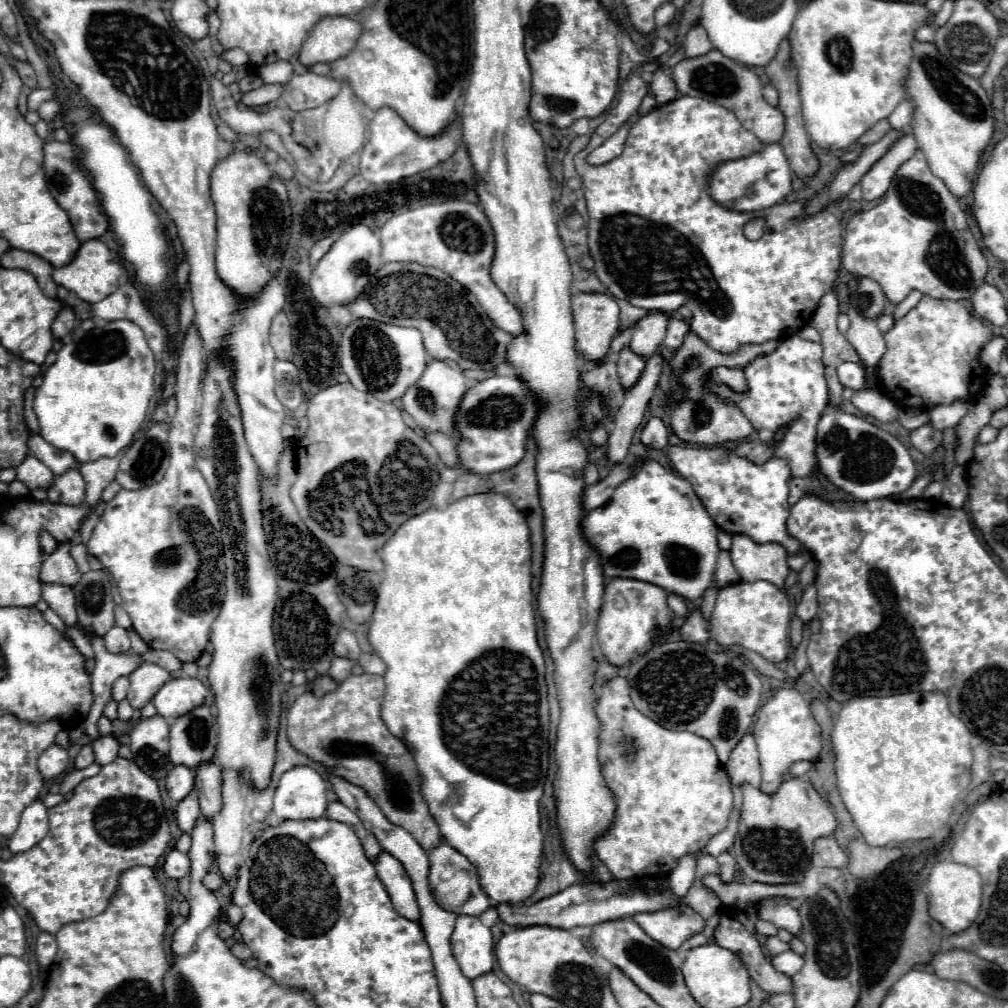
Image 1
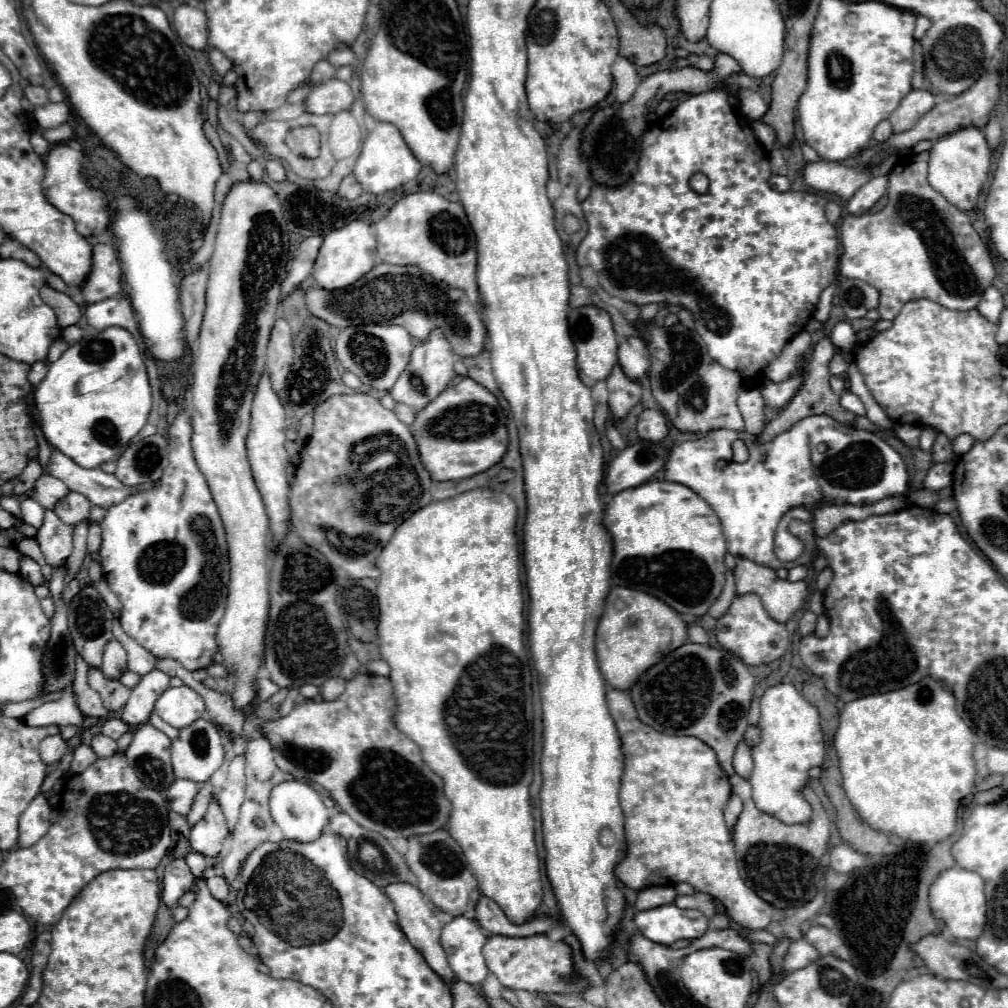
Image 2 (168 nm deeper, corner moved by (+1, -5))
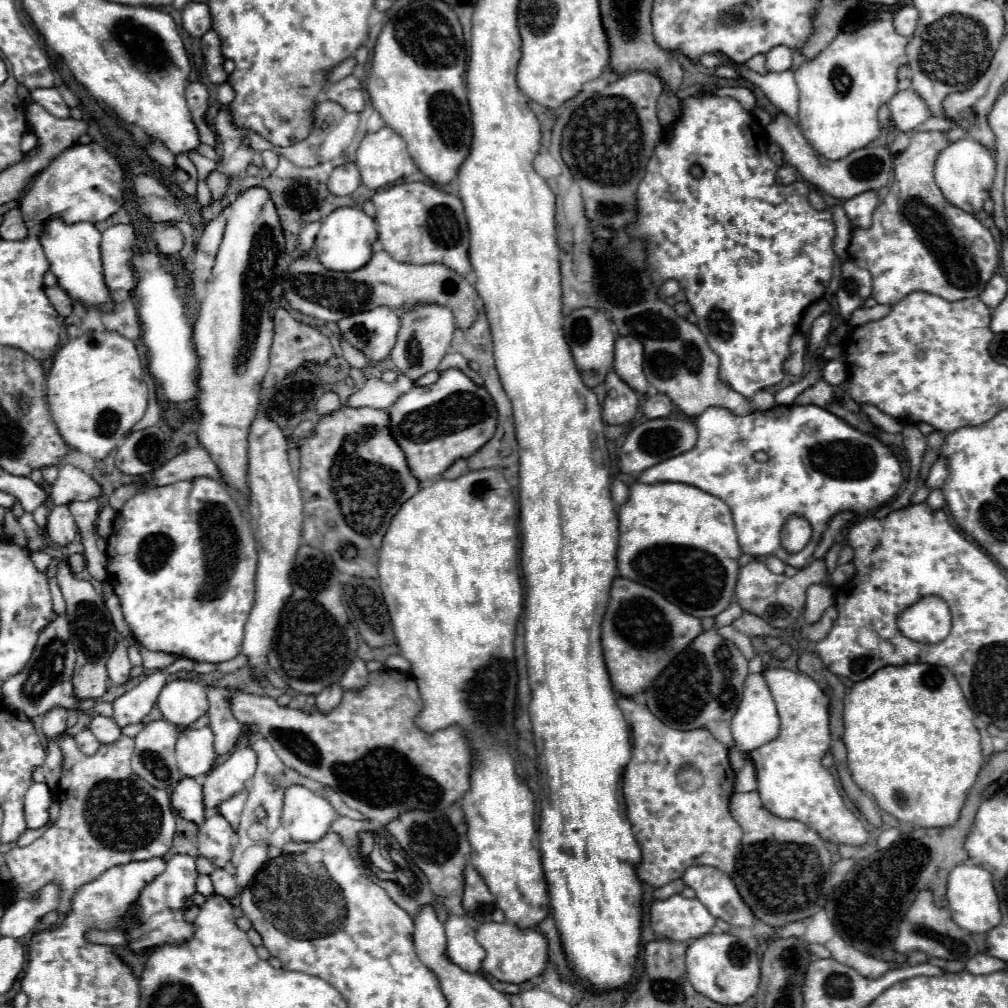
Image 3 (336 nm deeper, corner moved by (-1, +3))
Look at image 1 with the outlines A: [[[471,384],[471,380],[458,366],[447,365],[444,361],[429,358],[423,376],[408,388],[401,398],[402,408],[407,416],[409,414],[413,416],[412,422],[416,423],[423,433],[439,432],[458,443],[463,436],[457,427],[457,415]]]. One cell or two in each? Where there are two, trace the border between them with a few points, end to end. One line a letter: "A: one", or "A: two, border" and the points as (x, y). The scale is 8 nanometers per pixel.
A: one

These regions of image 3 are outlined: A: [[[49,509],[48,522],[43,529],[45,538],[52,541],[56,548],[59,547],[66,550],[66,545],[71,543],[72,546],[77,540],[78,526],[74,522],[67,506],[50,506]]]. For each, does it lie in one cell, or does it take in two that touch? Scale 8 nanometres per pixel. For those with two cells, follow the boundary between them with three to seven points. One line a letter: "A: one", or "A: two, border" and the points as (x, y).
A: one

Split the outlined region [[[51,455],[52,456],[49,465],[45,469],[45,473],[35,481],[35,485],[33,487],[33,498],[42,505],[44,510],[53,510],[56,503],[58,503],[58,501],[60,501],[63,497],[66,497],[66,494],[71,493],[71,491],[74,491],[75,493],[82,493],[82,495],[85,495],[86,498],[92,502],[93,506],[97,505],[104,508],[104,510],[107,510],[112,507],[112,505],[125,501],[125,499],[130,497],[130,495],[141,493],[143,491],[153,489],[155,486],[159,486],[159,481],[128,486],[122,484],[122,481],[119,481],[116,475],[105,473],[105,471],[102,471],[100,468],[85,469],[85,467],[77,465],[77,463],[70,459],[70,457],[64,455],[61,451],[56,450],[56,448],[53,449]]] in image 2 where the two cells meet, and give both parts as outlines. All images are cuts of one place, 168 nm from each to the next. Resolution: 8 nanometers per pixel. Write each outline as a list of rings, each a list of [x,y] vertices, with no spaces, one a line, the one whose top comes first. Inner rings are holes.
[[[56,448],[53,449],[51,455],[45,472],[64,482],[70,492],[82,493],[92,502],[93,506],[100,506],[104,510],[125,501],[130,495],[159,486],[159,481],[128,486],[122,484],[116,475],[105,473],[100,468],[85,469],[85,467],[77,465],[70,457]]]
[[[47,472],[35,481],[33,491],[34,500],[38,501],[44,510],[53,510],[60,499],[71,493],[64,482]]]

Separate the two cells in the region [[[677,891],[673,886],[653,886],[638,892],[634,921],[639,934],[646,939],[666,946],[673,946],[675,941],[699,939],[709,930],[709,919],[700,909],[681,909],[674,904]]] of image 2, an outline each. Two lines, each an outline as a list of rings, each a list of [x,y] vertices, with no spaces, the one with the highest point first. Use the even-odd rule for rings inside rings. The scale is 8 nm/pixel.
[[[653,886],[647,887],[647,889],[641,889],[638,892],[635,906],[636,910],[642,911],[647,909],[654,909],[661,905],[674,904],[677,891],[673,889],[673,886]]]
[[[675,904],[661,905],[635,913],[639,934],[666,946],[675,941],[699,939],[709,930],[709,919],[700,909],[681,909]]]

